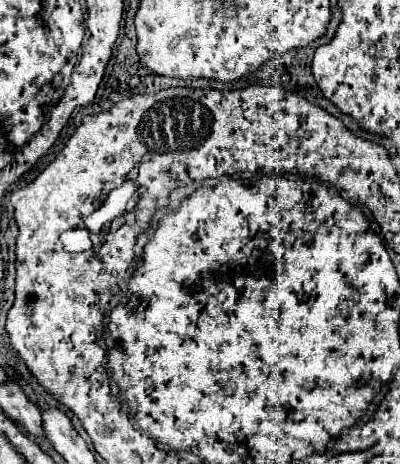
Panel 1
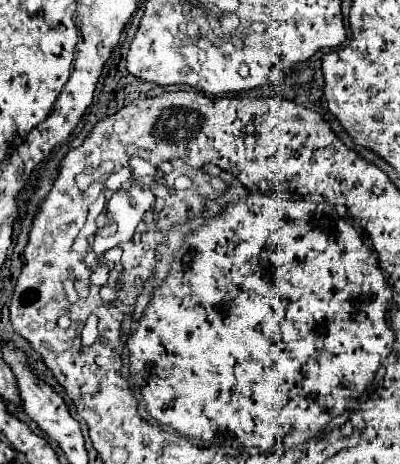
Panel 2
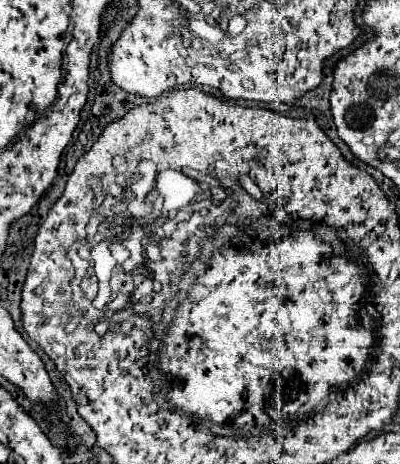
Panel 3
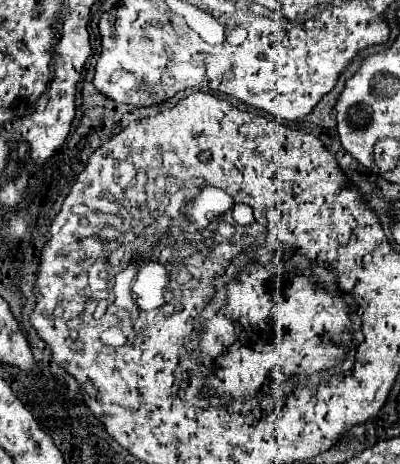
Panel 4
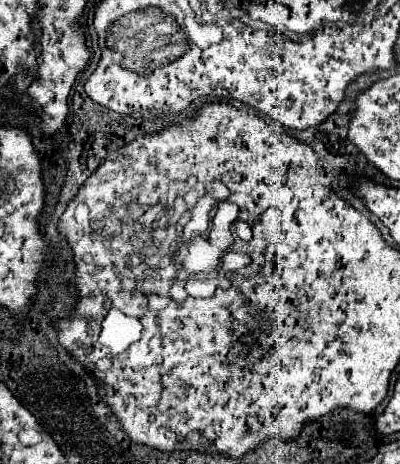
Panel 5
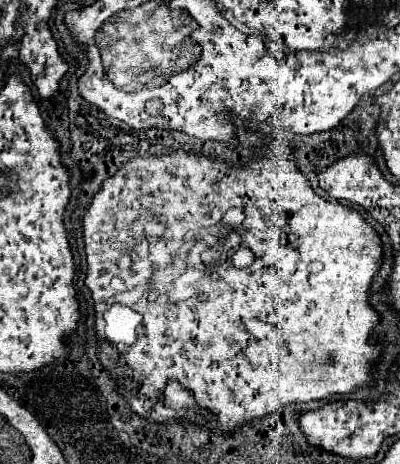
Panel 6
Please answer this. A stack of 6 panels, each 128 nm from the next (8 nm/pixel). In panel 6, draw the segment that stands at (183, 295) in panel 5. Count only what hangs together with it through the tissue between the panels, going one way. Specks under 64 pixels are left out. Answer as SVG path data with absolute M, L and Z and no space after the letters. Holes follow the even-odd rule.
M264 140L268 144L268 150L264 152L264 158L252 160L248 162L244 168L234 168L230 164L224 164L220 160L210 160L198 154L186 154L186 152L176 152L176 154L164 154L164 156L134 156L122 170L118 170L114 176L110 176L108 180L104 180L100 192L92 198L86 214L82 216L82 224L84 224L84 244L86 244L86 254L88 254L88 276L86 276L86 286L92 290L94 302L96 302L96 326L98 326L98 334L100 334L100 322L102 322L102 314L112 306L112 304L122 304L122 306L130 306L132 310L142 314L142 324L138 326L136 332L136 342L130 344L124 352L120 352L118 362L124 366L128 376L134 376L136 380L140 380L140 388L138 394L130 392L128 402L132 406L132 410L152 422L168 422L168 420L176 420L176 418L186 418L190 422L196 422L196 418L192 418L190 414L182 414L182 412L174 412L172 408L164 406L162 402L158 402L158 398L164 392L164 386L168 380L178 380L180 384L188 384L188 390L196 396L198 404L202 406L202 410L208 414L202 424L208 424L212 430L218 432L234 432L240 428L240 424L250 422L252 418L262 418L266 414L276 412L282 404L290 404L290 402L312 402L312 400L322 400L328 398L332 394L348 394L356 388L364 388L370 384L370 368L374 364L374 360L380 356L378 346L368 346L368 338L370 338L370 330L378 324L378 314L376 310L372 310L368 306L368 284L372 280L372 276L378 272L380 262L382 262L382 246L380 246L380 236L372 230L372 226L368 222L362 220L362 216L342 204L332 204L326 202L324 198L320 198L308 184L306 176L298 172L294 156L292 156L292 148L286 142L276 144L274 140ZM240 206L244 210L244 228L242 228L242 246L250 248L254 252L254 262L248 268L236 268L232 264L232 252L228 252L226 262L222 262L222 266L211 276L208 274L206 278L200 276L202 271L189 271L192 274L198 272L198 282L184 285L184 298L174 298L174 302L170 302L174 284L182 279L177 279L180 274L184 274L188 270L188 254L192 250L192 246L198 240L204 240L208 246L212 246L212 236L210 236L210 228L214 224L218 224L222 220L222 216L228 212L228 208Z

